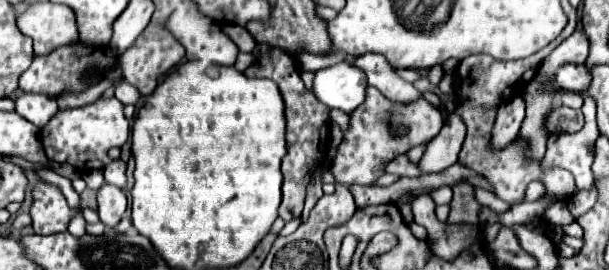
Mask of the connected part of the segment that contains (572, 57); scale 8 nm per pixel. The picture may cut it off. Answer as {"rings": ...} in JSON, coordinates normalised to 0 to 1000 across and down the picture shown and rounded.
{"rings":[[[946,107],[933,144],[926,144],[923,167],[916,167],[893,226],[887,263],[893,263],[897,278],[910,278],[913,256],[936,226],[936,233],[962,233],[962,211],[969,196],[969,152],[962,137],[962,122],[956,107]]]}

